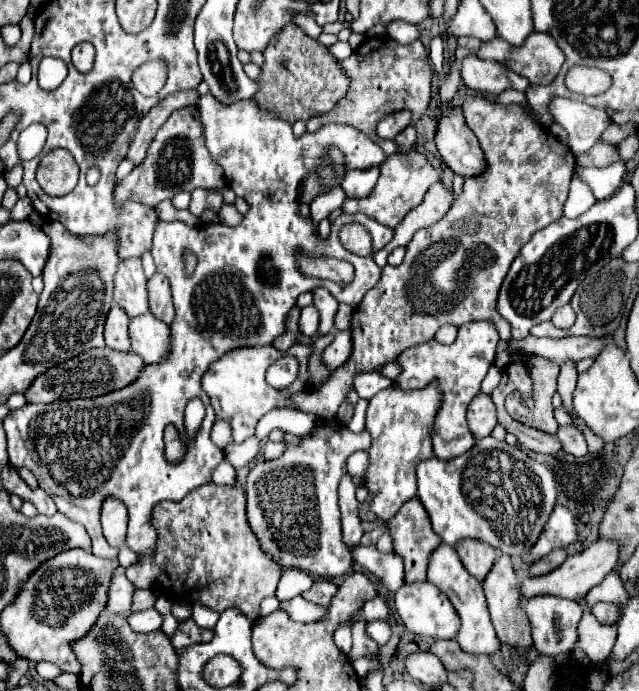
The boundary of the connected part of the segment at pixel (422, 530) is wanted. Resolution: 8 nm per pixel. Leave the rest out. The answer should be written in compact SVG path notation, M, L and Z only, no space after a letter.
M413 498L401 506L401 510L387 522L387 528L393 536L393 550L403 558L405 562L405 582L421 582L427 578L427 558L429 554L441 544L439 536L433 532L429 516L423 508L423 504Z

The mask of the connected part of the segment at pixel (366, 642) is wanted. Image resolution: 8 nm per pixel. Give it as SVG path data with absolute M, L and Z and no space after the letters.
M365 622L353 624L353 648L349 652L351 660L357 658L373 658L379 660L379 646L371 638L365 636Z

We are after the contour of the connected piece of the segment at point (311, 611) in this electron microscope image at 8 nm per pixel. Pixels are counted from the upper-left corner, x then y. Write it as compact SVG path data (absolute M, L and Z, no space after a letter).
M297 596L289 602L281 602L279 606L281 610L287 610L289 616L297 622L317 622L317 620L323 620L325 618L325 610L323 606L317 606L317 604L309 604L307 600L303 600L303 596Z

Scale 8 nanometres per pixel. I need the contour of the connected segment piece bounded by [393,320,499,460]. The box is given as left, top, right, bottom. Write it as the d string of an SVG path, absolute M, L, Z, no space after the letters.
M473 320L463 326L459 326L457 340L449 346L433 340L427 340L423 344L411 346L403 350L395 362L401 366L401 374L393 380L393 386L399 390L419 390L427 388L429 384L437 384L439 392L443 394L441 408L437 410L435 424L433 424L433 452L441 460L449 460L455 456L461 456L461 452L467 452L475 444L473 434L467 428L465 412L469 402L479 394L481 380L485 378L489 366L495 362L495 346L499 342L495 324L491 320Z

